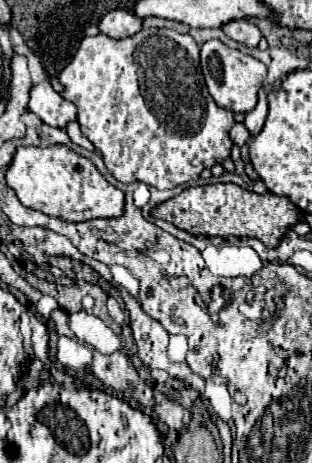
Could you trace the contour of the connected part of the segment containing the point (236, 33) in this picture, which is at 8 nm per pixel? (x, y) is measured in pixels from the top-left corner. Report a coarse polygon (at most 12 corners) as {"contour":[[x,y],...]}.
{"contour":[[249,19],[223,25],[227,37],[247,47],[257,47],[261,31]]}

